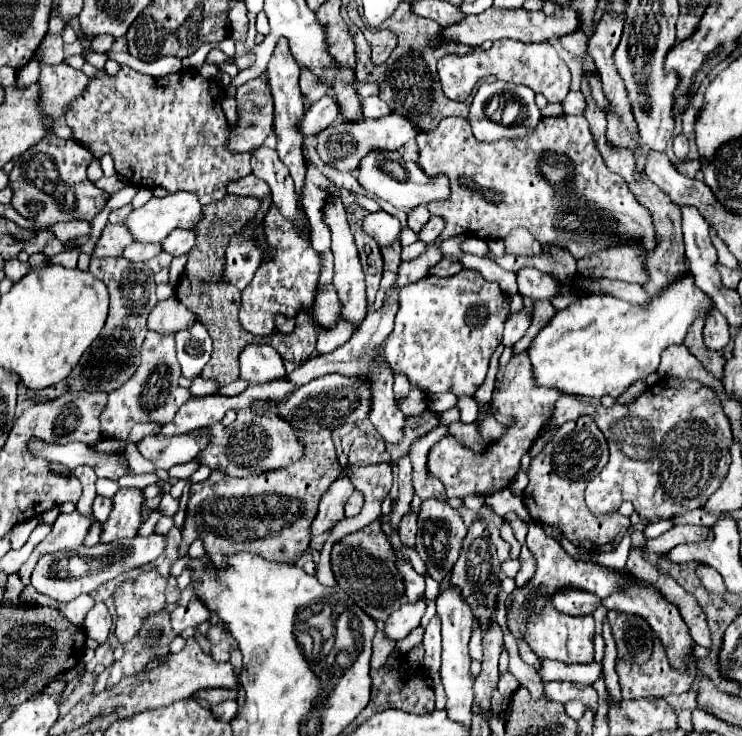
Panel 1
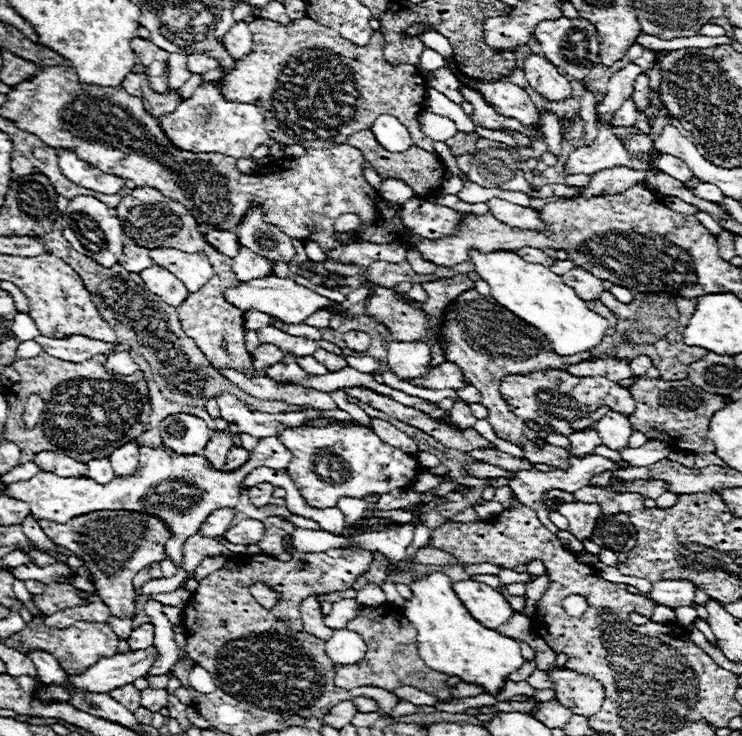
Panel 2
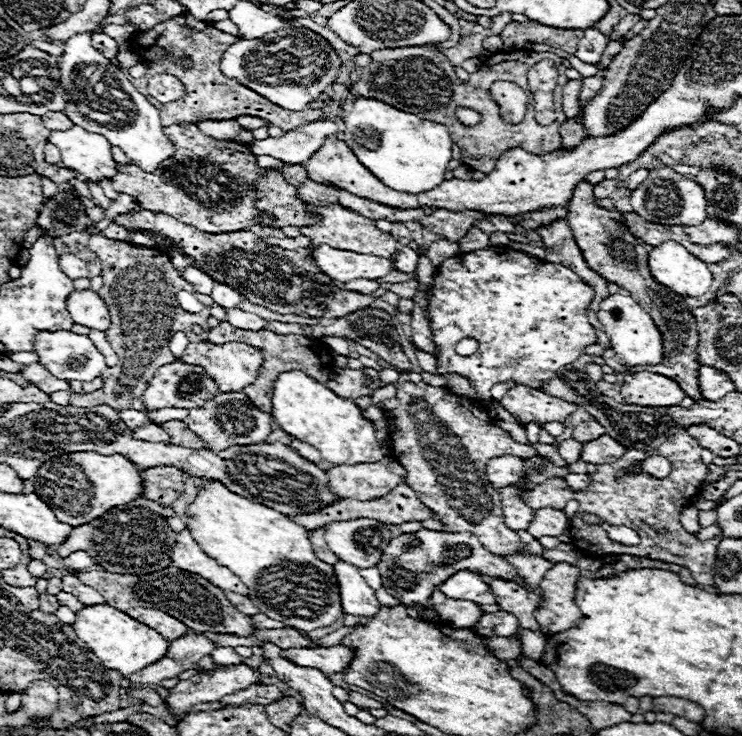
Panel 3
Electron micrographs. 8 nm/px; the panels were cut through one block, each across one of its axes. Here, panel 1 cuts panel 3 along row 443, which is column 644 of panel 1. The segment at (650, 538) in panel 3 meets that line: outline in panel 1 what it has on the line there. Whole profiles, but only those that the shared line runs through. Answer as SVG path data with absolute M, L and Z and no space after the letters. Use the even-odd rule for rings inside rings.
M656 640L656 648L648 664L620 664L616 660L616 672L620 676L620 688L624 698L664 698L670 694L682 694L690 690L696 672L678 672L668 664L662 644Z

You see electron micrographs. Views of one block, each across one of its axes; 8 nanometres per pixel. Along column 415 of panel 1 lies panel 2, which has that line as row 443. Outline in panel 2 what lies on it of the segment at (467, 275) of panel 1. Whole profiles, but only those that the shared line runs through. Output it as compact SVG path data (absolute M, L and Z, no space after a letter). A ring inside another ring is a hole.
M324 426L324 428L286 428L280 442L292 452L292 464L286 472L314 508L332 508L342 496L364 498L366 494L386 494L396 488L406 488L418 474L414 456L382 442L364 426Z

